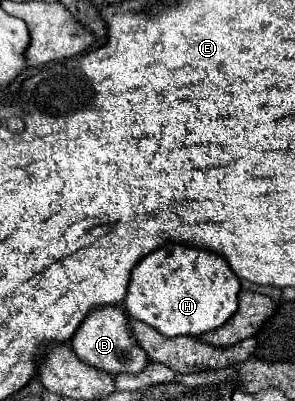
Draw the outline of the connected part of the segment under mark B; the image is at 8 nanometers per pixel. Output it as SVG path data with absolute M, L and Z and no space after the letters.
M103 305L103 307L95 307L83 319L83 323L79 325L79 329L75 331L75 335L71 339L71 347L73 347L75 355L81 361L85 361L87 365L105 369L111 375L117 375L117 373L133 373L135 375L135 373L141 373L149 363L147 353L135 341L137 339L131 333L129 315L117 305Z

